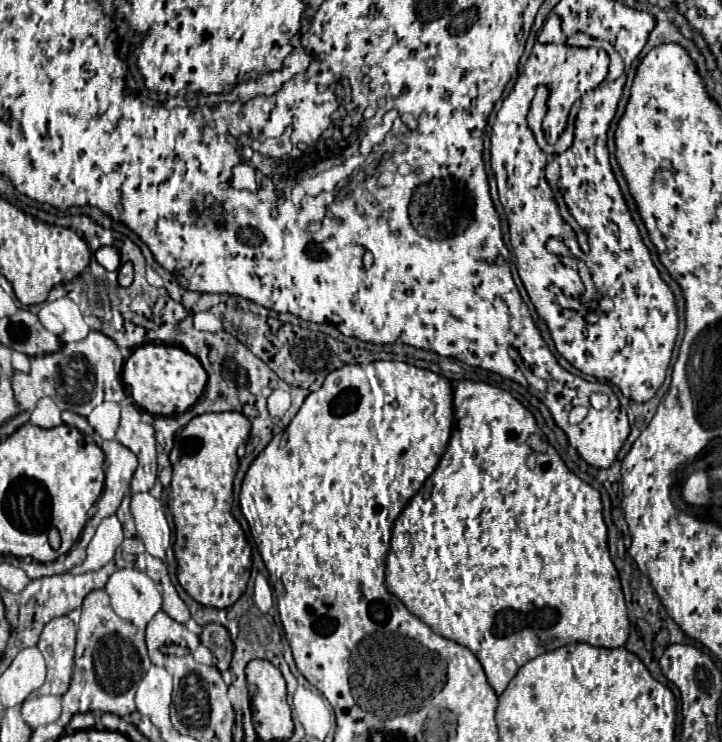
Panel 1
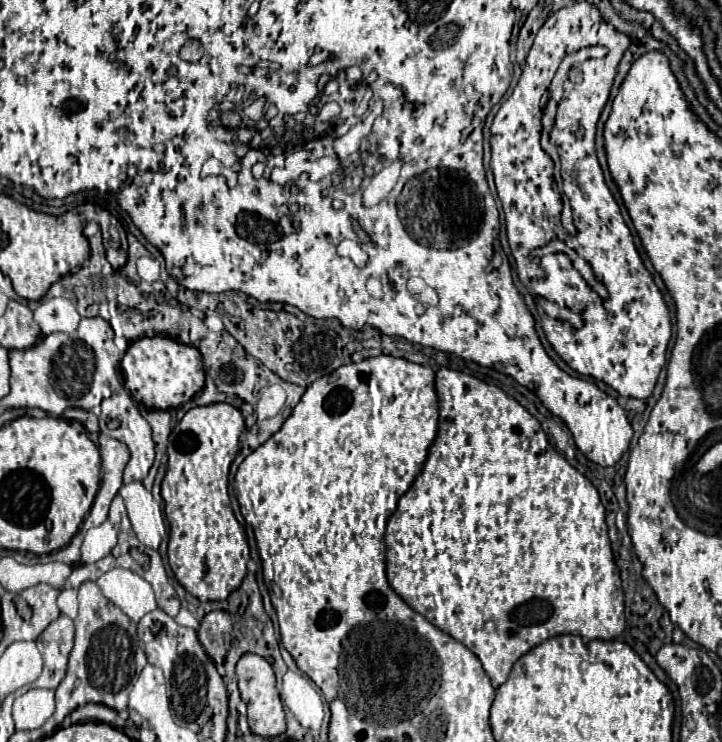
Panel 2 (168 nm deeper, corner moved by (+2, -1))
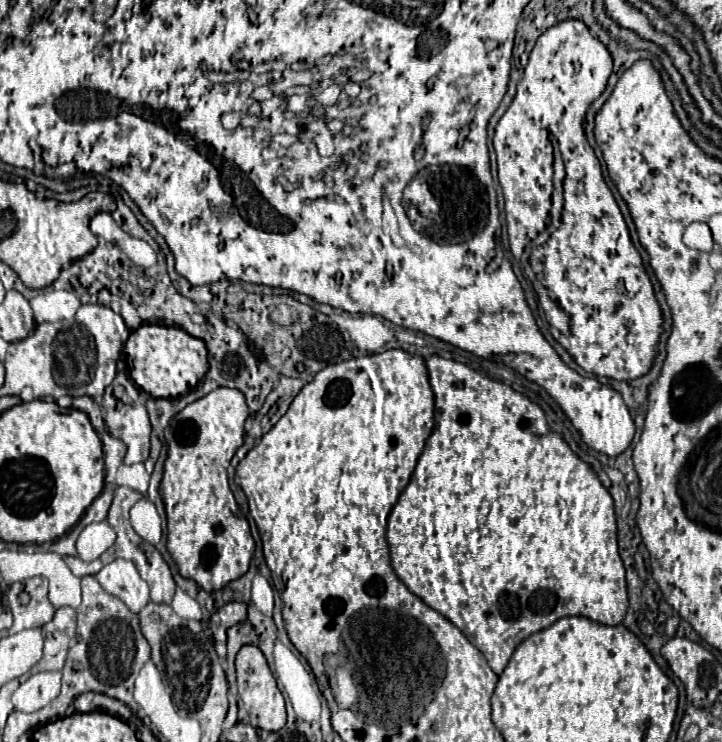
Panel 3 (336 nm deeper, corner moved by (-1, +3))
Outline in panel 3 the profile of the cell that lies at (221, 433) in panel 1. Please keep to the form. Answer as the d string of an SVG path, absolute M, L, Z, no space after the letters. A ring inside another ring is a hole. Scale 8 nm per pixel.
M216 388L208 396L188 404L178 412L168 426L168 458L164 464L164 478L160 484L160 494L166 506L168 518L168 552L180 568L184 578L194 580L202 590L216 592L228 582L238 580L248 572L250 560L254 556L254 538L250 534L248 520L238 508L234 494L228 486L226 468L232 456L244 442L244 422L248 418L248 406L240 390Z

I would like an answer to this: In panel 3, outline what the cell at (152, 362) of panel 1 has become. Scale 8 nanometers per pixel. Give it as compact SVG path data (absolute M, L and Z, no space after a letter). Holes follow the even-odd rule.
M142 324L136 328L124 346L126 356L132 360L130 378L138 388L154 398L178 398L198 386L208 372L208 350L200 338L186 334L182 328L160 324Z

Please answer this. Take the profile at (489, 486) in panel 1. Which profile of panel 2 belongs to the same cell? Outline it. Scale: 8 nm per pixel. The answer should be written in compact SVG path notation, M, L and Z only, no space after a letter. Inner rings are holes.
M439 368L435 372L435 390L439 398L439 432L435 442L429 448L427 460L423 464L423 470L411 484L411 488L399 498L397 510L387 520L385 530L385 546L387 546L387 580L391 588L421 616L425 616L431 624L435 624L439 630L447 632L461 644L465 644L471 652L477 654L481 660L487 676L491 678L493 688L499 688L513 664L535 644L559 634L579 634L585 642L587 640L613 640L625 630L624 592L621 588L621 578L617 572L617 566L613 562L611 542L607 536L607 524L605 524L605 508L599 500L597 488L579 474L547 440L545 432L541 430L541 424L537 418L533 418L515 398L507 396L497 386L485 384L483 380L477 380L475 376L461 374L457 370Z

